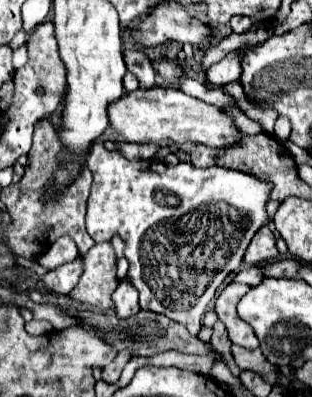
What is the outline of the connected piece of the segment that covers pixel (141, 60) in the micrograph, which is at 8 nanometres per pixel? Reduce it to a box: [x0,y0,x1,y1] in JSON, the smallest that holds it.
[125,49,157,89]

